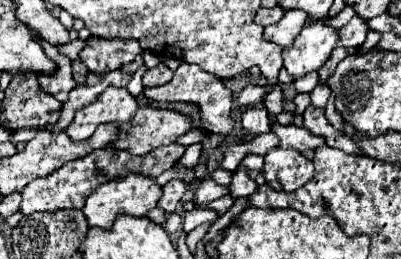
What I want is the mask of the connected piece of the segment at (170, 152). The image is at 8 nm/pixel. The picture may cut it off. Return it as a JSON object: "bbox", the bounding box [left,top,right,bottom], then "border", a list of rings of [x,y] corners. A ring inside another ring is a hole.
{"bbox":[21,144,185,216],"border":[[[167,144],[163,148],[155,148],[155,152],[149,152],[147,156],[131,156],[129,152],[117,150],[113,146],[107,148],[99,148],[83,158],[77,158],[73,162],[67,162],[65,166],[61,166],[57,172],[53,172],[51,176],[33,180],[31,184],[27,184],[27,188],[23,190],[23,202],[21,202],[21,212],[25,216],[33,214],[33,212],[43,212],[43,210],[59,210],[59,208],[83,208],[85,198],[103,182],[125,176],[129,172],[139,172],[139,174],[149,174],[149,176],[159,176],[163,170],[169,170],[171,166],[175,166],[179,162],[179,158],[183,156],[185,146],[183,144]]]}

